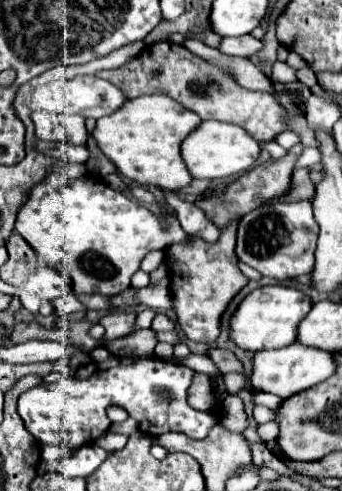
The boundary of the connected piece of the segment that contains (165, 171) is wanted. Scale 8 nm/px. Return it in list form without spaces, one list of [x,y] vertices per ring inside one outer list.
[[[151,94],[127,100],[123,108],[115,110],[111,116],[99,118],[91,136],[95,138],[101,152],[131,182],[141,186],[157,186],[161,190],[181,190],[189,186],[193,178],[185,168],[179,146],[199,122],[201,118],[195,112],[183,110],[169,96]]]

